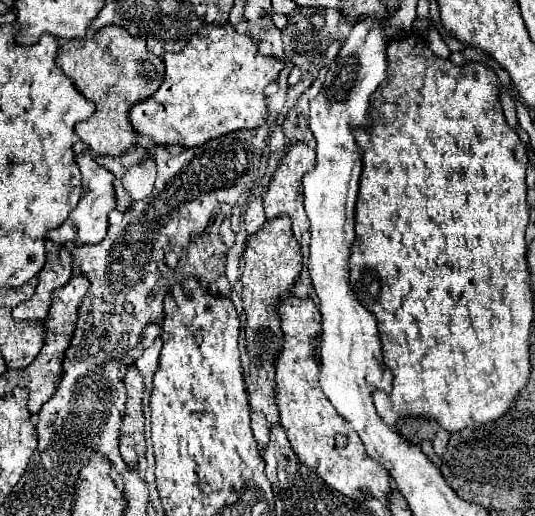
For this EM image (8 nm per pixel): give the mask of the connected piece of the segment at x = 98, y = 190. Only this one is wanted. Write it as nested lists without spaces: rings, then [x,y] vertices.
[[[76,141],[74,143],[74,155],[76,155],[76,163],[80,167],[82,173],[82,197],[78,207],[68,215],[66,223],[62,223],[62,227],[52,229],[46,237],[52,239],[56,245],[82,245],[82,243],[100,243],[106,237],[108,231],[108,213],[116,207],[116,189],[114,189],[114,175],[104,169],[102,165],[98,165],[90,153],[90,147],[86,147],[86,143]]]

